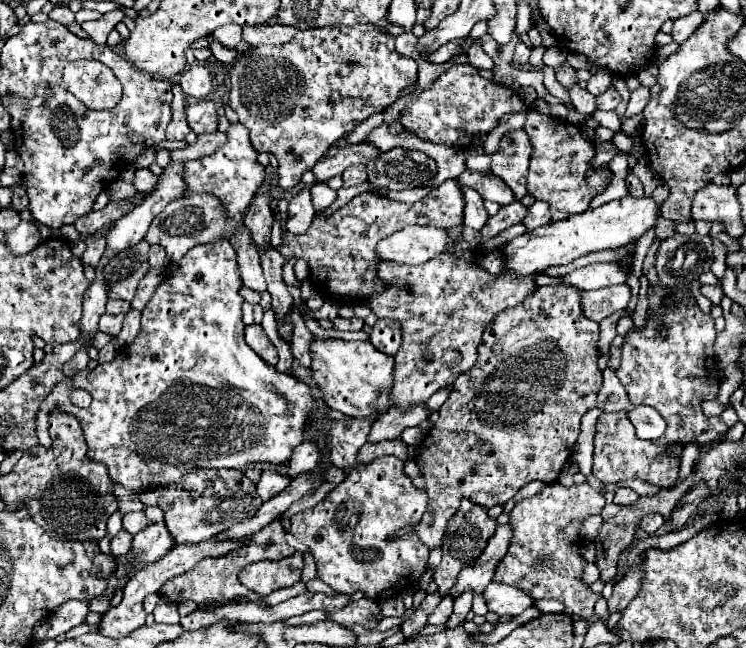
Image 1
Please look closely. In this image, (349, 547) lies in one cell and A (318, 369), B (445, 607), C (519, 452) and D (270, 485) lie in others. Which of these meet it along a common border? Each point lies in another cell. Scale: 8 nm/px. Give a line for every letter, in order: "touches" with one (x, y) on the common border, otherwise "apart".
A: touches (362, 416)
B: apart
C: touches (419, 522)
D: apart

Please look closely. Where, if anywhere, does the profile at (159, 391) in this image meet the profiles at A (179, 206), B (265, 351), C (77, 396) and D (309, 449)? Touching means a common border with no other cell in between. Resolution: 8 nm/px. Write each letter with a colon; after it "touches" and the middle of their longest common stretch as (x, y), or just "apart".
A: touches (216, 240)
B: touches (255, 351)
C: touches (79, 389)
D: touches (292, 450)

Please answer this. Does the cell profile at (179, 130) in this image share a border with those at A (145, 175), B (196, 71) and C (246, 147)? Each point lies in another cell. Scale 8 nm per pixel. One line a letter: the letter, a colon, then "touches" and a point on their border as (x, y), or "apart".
A: apart
B: touches (182, 90)
C: apart

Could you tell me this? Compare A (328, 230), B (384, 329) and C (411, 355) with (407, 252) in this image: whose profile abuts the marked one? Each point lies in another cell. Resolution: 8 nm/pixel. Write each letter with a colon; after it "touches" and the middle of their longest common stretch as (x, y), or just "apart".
A: touches (403, 228)
B: apart
C: touches (418, 264)

